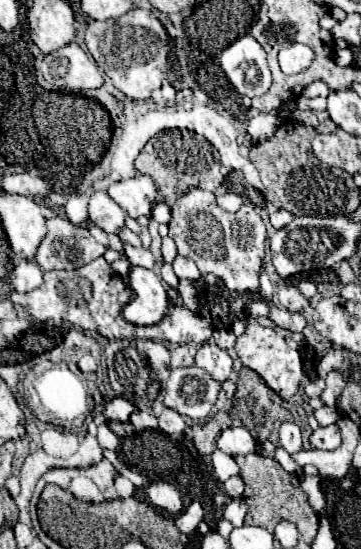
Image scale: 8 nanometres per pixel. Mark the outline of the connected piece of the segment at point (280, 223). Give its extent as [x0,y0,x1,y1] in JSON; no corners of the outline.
[271,210,293,228]

